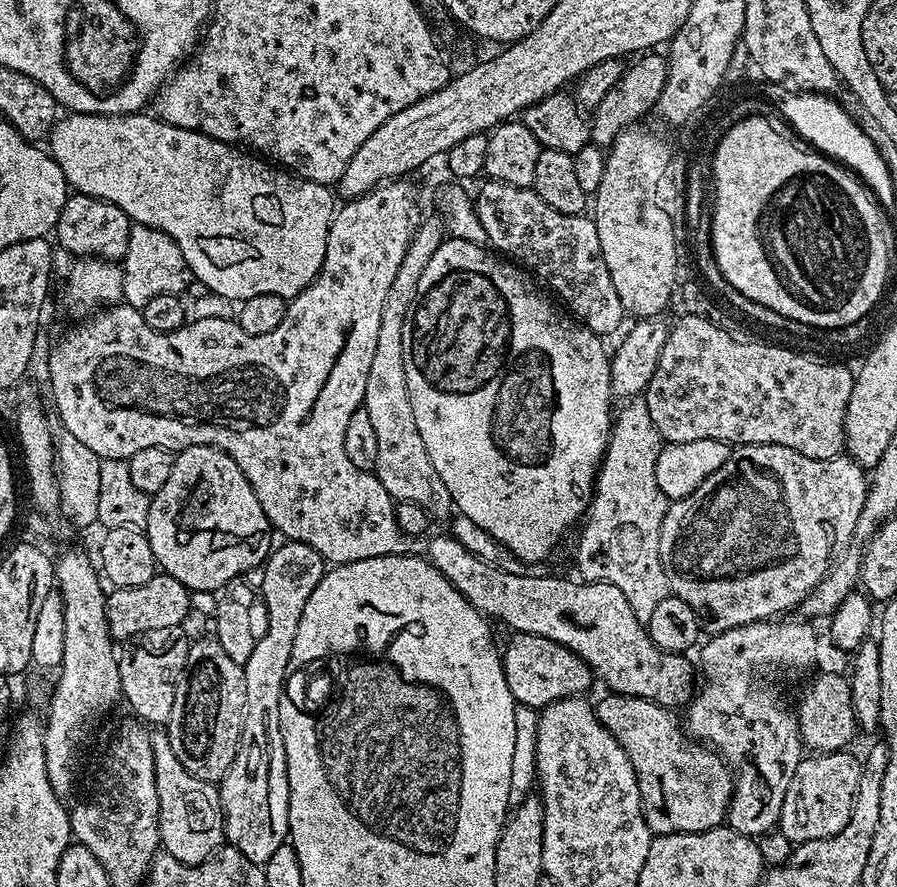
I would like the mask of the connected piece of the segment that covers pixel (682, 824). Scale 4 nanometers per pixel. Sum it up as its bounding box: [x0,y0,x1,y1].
[594,694,734,836]

